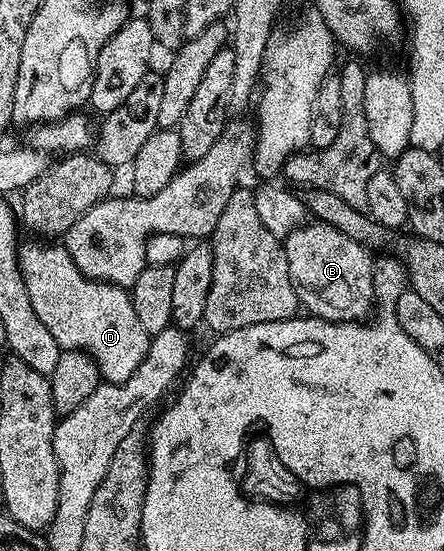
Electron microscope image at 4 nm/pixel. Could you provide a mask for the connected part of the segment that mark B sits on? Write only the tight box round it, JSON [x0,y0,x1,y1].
[283,221,375,323]

